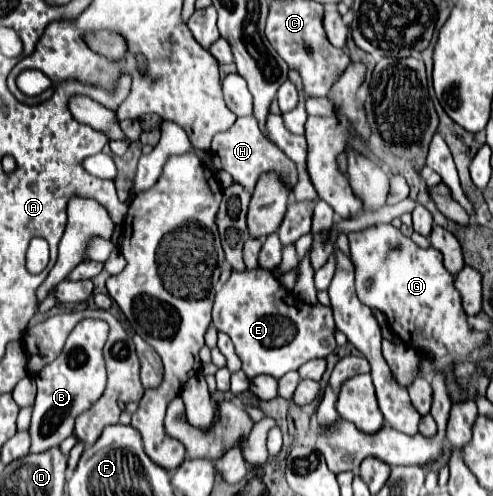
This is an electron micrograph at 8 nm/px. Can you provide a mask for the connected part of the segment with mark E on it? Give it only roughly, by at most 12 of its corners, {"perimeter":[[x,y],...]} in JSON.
{"perimeter":[[231,269],[213,323],[247,377],[337,347],[331,307]]}

